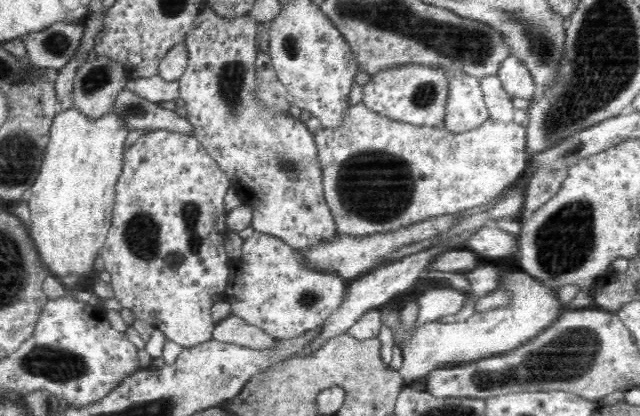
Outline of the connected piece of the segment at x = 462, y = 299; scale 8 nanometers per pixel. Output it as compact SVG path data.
M432 288L425 291L417 302L419 314L415 325L422 326L441 317L450 319L468 303L468 295L454 288Z

